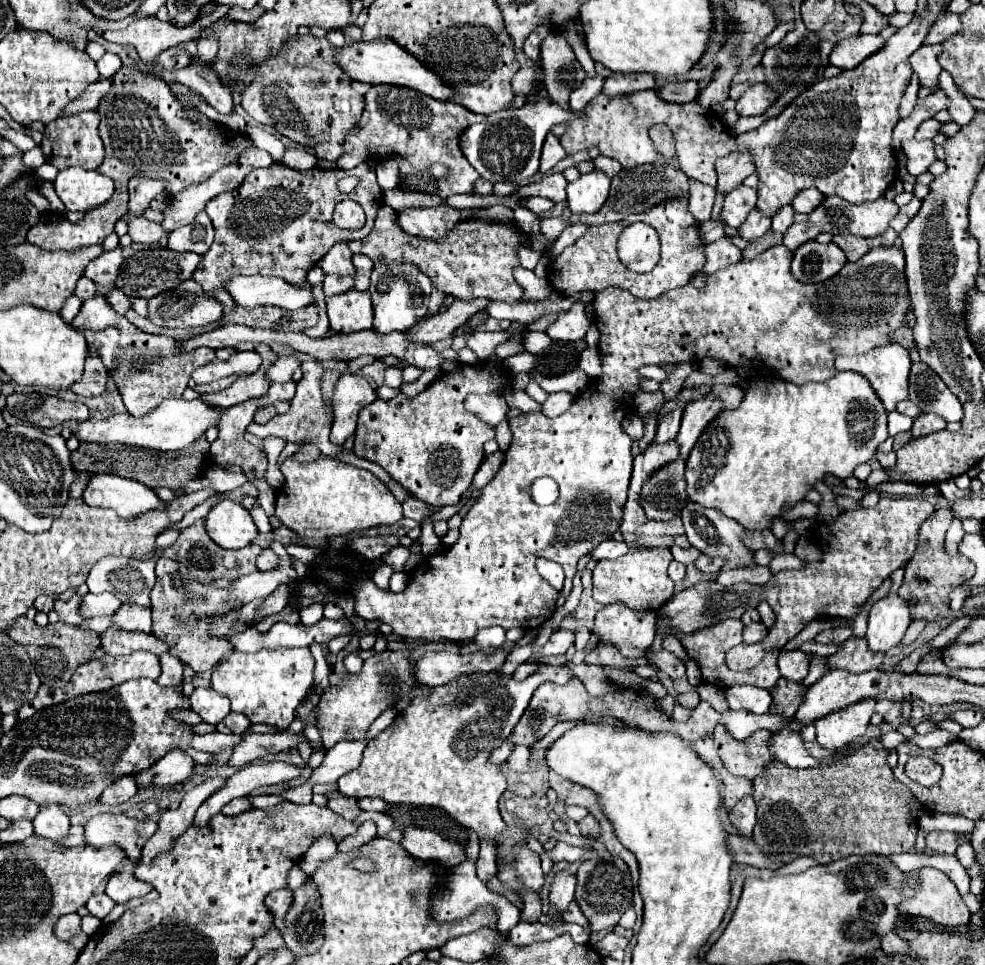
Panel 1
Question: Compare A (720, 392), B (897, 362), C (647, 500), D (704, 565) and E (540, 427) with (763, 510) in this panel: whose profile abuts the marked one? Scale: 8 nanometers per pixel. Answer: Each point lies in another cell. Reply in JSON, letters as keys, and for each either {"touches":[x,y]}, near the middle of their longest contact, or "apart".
{"A":{"touches":[738,406]},"B":{"touches":[869,384]},"C":{"touches":[685,482]},"D":"apart","E":{"touches":[806,382]}}

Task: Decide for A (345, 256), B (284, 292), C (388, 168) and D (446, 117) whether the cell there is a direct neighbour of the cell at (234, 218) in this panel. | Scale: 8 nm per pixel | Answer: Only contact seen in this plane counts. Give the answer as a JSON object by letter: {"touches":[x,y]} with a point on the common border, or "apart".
{"A":{"touches":[330,248]},"B":{"touches":[265,275]},"C":{"touches":[377,180]},"D":{"touches":[351,168]}}

